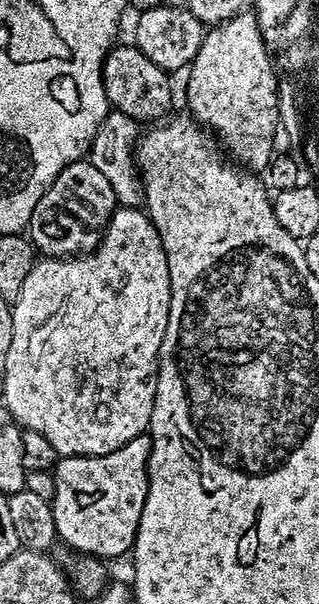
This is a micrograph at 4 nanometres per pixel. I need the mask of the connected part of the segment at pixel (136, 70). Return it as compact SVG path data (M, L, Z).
M133 44L112 47L103 61L102 78L108 103L131 119L141 124L155 124L164 121L172 113L173 90L170 75L153 64Z

